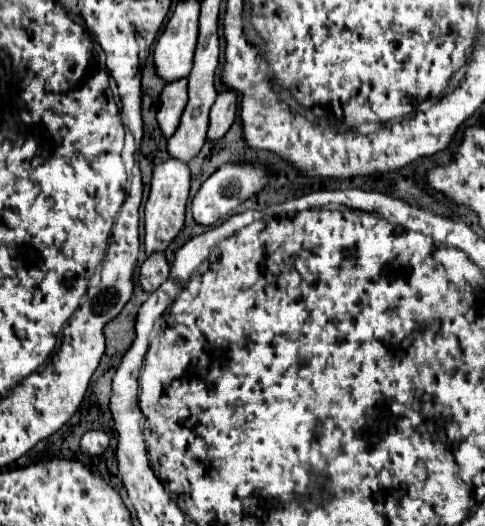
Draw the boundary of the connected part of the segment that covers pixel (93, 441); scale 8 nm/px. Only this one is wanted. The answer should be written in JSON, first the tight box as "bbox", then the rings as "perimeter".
{"bbox":[81,430,109,456],"perimeter":[[[103,430],[85,432],[81,438],[81,450],[87,456],[101,456],[109,446],[109,436]]]}

